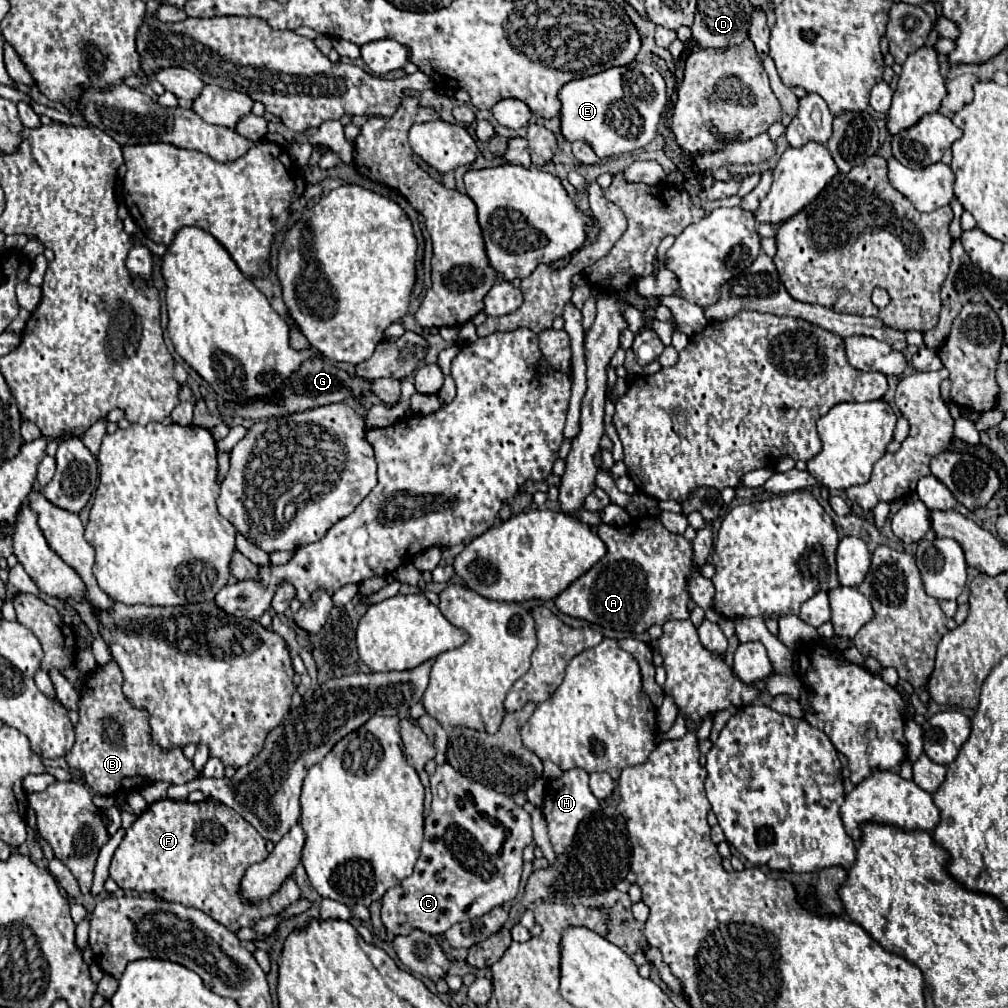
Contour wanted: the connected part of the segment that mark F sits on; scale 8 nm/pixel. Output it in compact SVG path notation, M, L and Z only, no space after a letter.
M161 799L151 803L127 829L127 835L113 855L109 877L125 891L155 893L165 901L195 907L229 931L237 931L241 927L253 927L257 919L281 913L301 895L297 883L287 879L283 887L263 903L245 905L241 901L239 881L243 873L265 857L265 839L227 805L213 799L201 803Z

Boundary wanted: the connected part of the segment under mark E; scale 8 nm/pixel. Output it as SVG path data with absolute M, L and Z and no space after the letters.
M633 61L627 67L613 67L591 77L569 81L561 89L561 133L569 141L585 141L599 157L633 153L649 145L657 135L663 109L667 107L665 81L651 65Z

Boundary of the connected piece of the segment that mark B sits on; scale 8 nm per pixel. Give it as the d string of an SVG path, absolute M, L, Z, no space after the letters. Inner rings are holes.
M109 661L103 667L97 667L93 675L85 679L87 691L79 701L79 723L75 727L75 745L67 753L67 765L73 769L79 769L97 795L113 795L113 793L131 793L139 791L143 785L153 781L167 781L167 783L187 783L199 777L199 773L193 769L191 761L185 759L181 749L163 751L149 743L149 723L147 723L147 711L135 709L127 703L123 691L121 691L123 675L115 661Z

